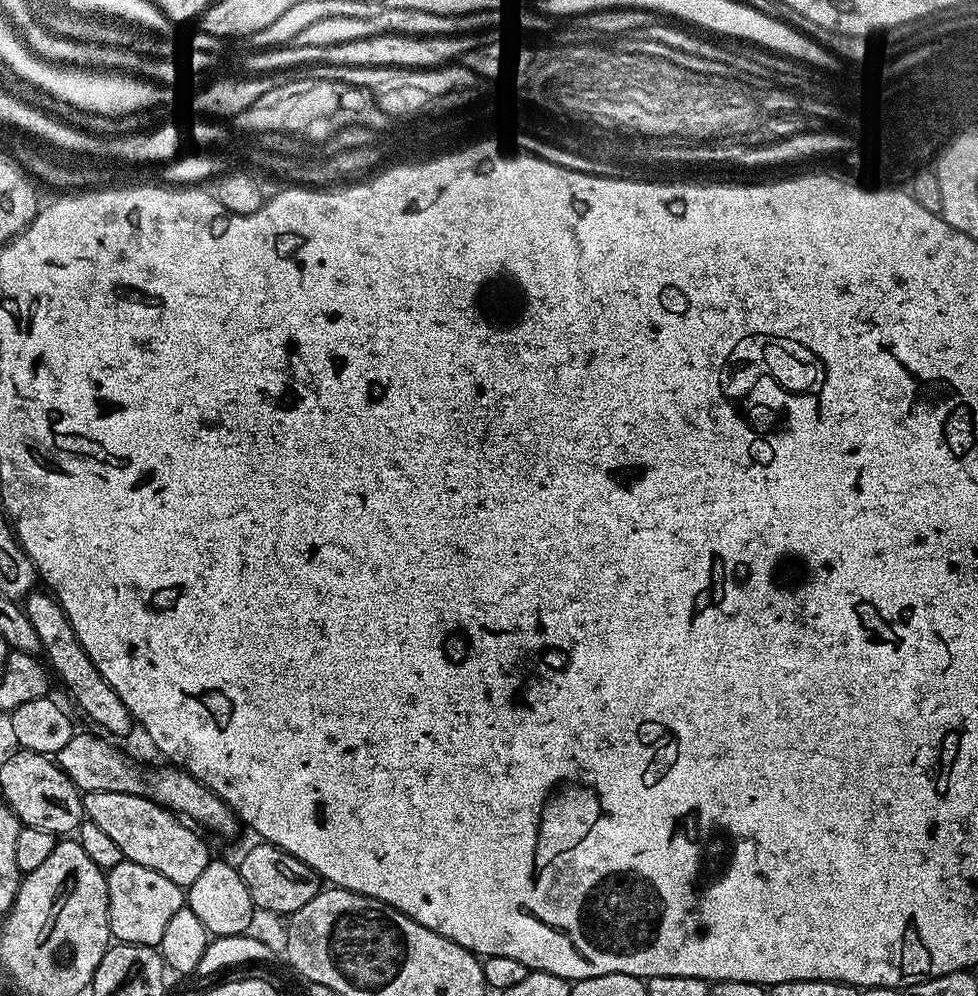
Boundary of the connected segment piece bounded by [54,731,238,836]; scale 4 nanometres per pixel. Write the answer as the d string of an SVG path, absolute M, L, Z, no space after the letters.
M77 731L70 738L70 742L66 742L66 746L62 746L62 750L54 754L56 765L70 778L70 782L74 782L74 786L80 789L81 793L117 792L144 796L168 809L169 812L175 812L177 816L187 818L201 829L209 828L216 836L235 834L236 828L238 829L236 813L225 800L218 798L218 794L211 792L201 780L195 780L191 774L179 766L143 768L142 765L135 764L122 749L115 748L111 744L113 743L111 739L95 731L92 732Z

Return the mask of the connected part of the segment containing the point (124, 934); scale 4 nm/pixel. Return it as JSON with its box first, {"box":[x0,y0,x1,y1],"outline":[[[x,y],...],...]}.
{"box":[107,859,186,946],"outline":[[[124,859],[118,866],[107,869],[108,877],[108,925],[113,937],[122,944],[150,944],[159,946],[162,934],[170,918],[185,907],[186,892],[170,878],[162,878],[158,870],[138,866]]]}

